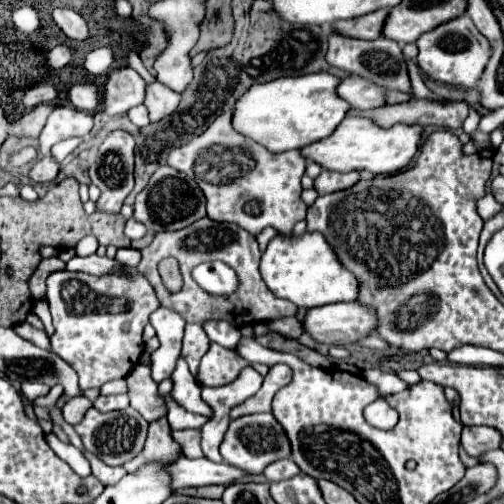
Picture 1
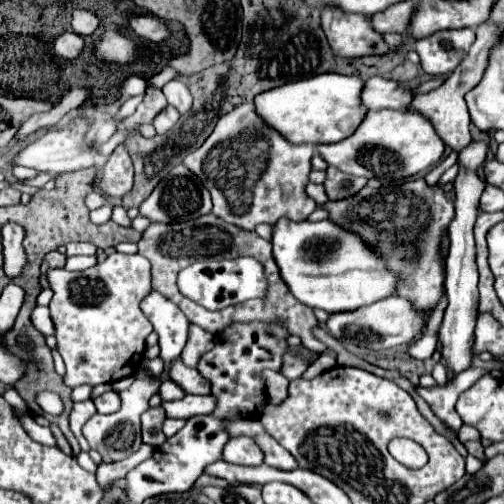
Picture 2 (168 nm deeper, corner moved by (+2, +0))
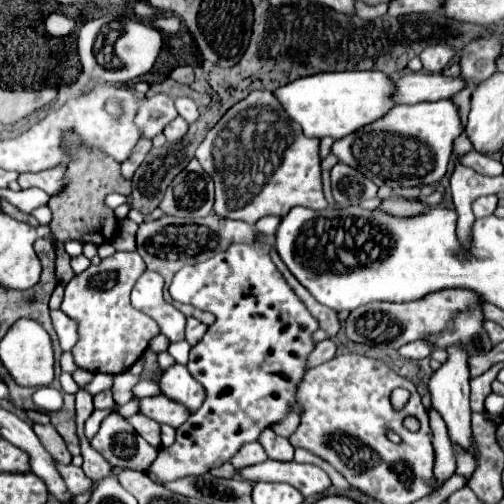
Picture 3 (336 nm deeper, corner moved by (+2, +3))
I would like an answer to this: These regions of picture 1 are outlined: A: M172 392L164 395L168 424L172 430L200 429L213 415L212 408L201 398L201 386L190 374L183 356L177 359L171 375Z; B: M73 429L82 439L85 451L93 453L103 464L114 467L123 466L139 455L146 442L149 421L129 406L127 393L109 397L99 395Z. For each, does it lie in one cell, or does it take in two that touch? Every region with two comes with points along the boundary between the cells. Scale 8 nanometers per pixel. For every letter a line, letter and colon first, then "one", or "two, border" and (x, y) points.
A: two, border (170, 393), (187, 410), (209, 417)
B: two, border (129, 406), (109, 411), (101, 411), (93, 407)

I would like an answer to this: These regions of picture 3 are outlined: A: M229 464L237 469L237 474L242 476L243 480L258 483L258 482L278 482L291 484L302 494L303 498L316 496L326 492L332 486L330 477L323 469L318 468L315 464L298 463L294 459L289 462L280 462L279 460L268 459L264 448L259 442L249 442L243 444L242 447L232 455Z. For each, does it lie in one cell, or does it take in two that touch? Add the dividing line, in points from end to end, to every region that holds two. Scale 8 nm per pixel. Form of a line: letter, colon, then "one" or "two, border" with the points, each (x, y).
A: two, border (267, 459), (252, 464), (237, 469)

